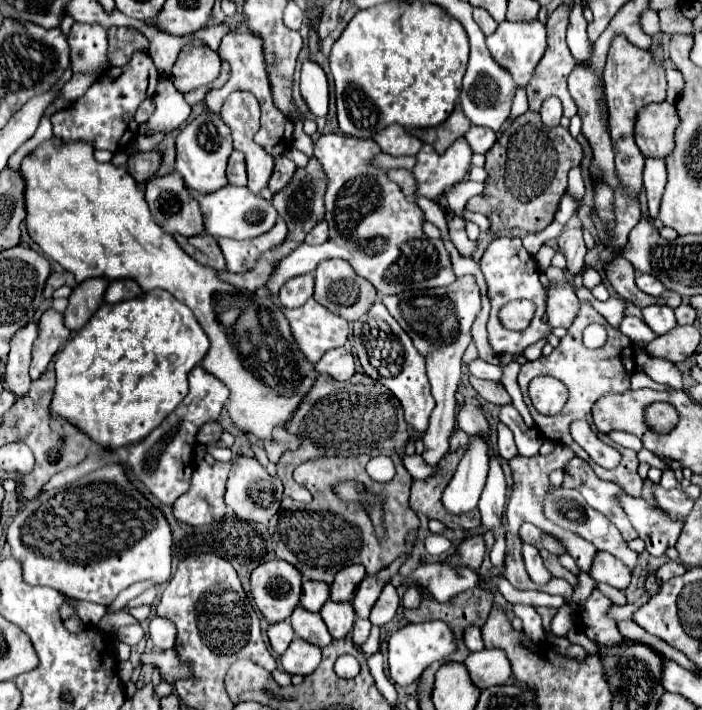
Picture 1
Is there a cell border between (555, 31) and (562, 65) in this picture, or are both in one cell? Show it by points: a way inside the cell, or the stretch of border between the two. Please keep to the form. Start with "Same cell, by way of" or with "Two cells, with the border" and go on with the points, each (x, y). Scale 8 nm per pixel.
Same cell, by way of (560, 49)

